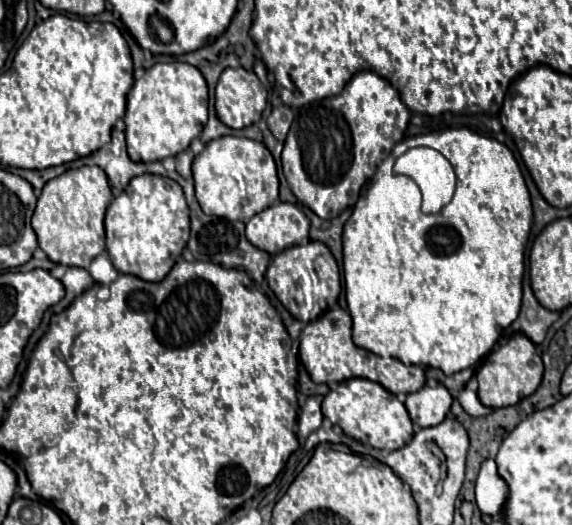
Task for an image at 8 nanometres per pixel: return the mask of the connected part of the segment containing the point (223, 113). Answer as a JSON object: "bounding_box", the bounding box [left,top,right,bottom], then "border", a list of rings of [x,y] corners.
{"bounding_box":[216,68,266,128],"border":[[[226,68],[216,84],[216,114],[230,128],[257,123],[266,108],[266,90],[254,72]]]}

